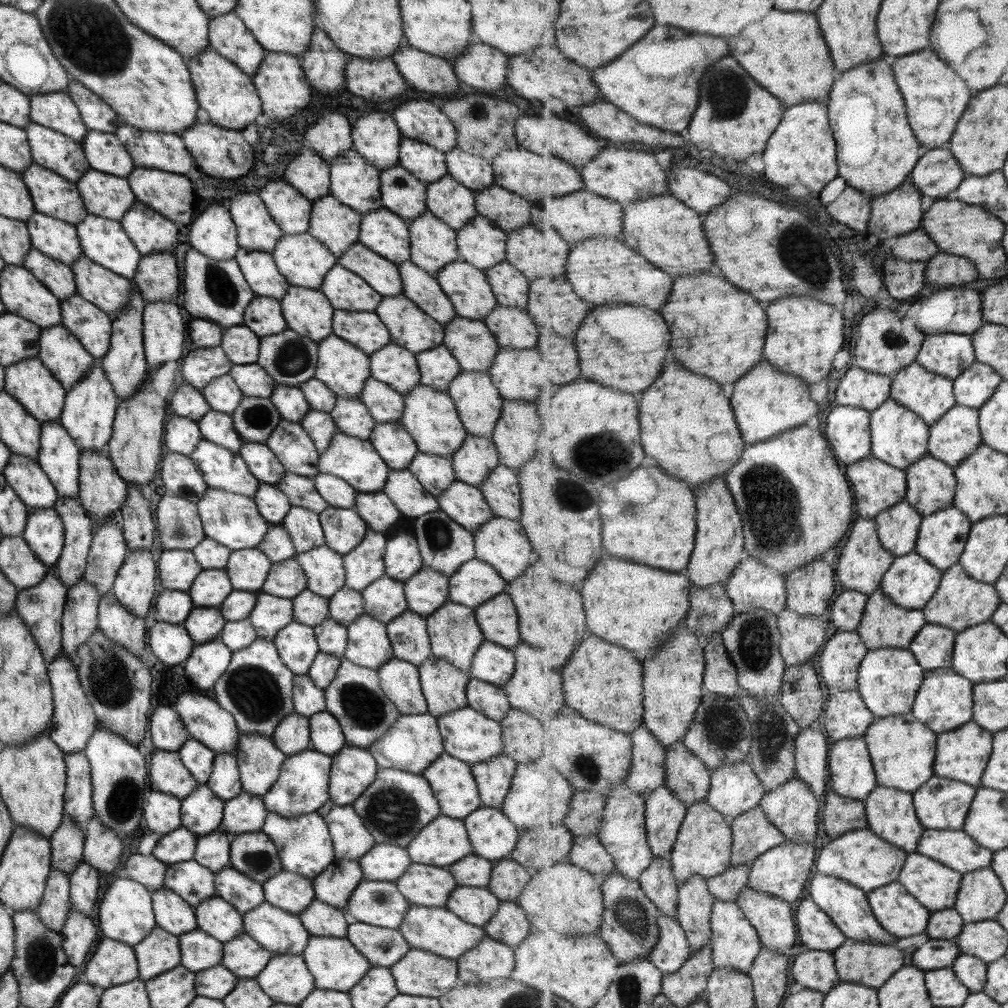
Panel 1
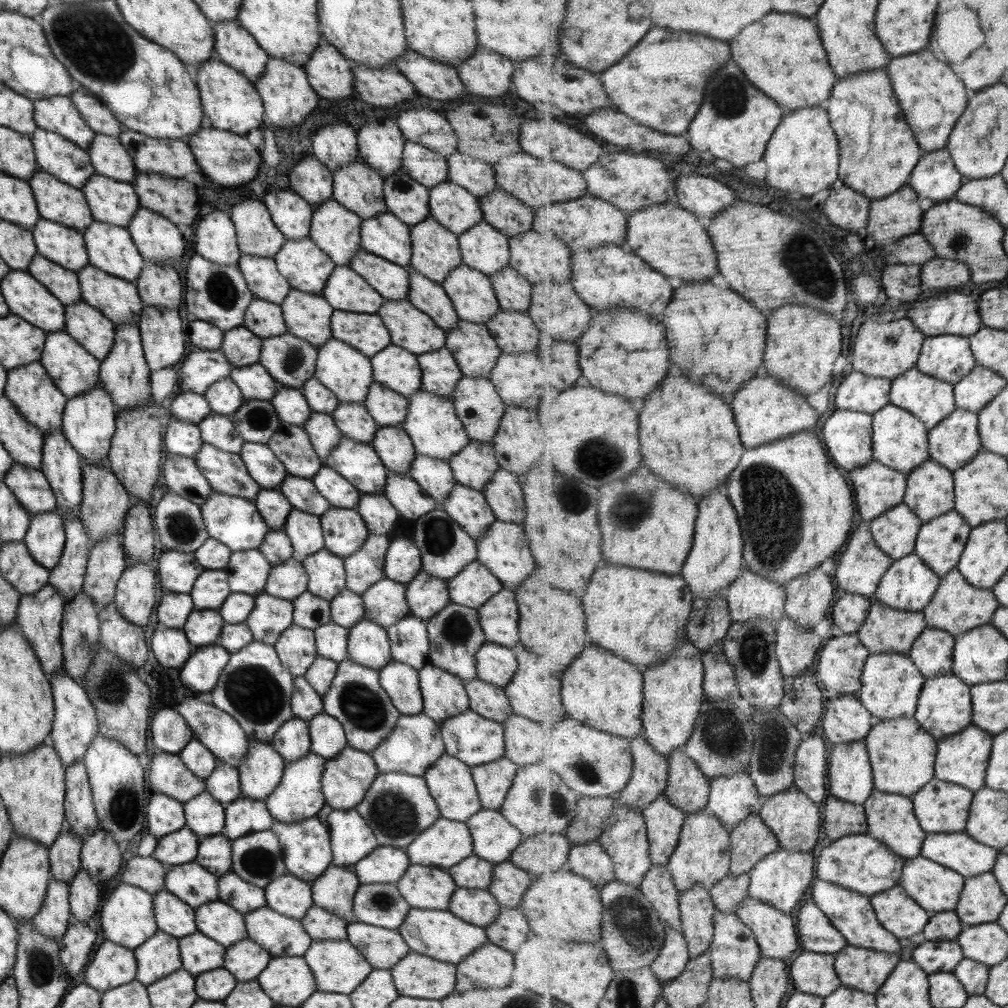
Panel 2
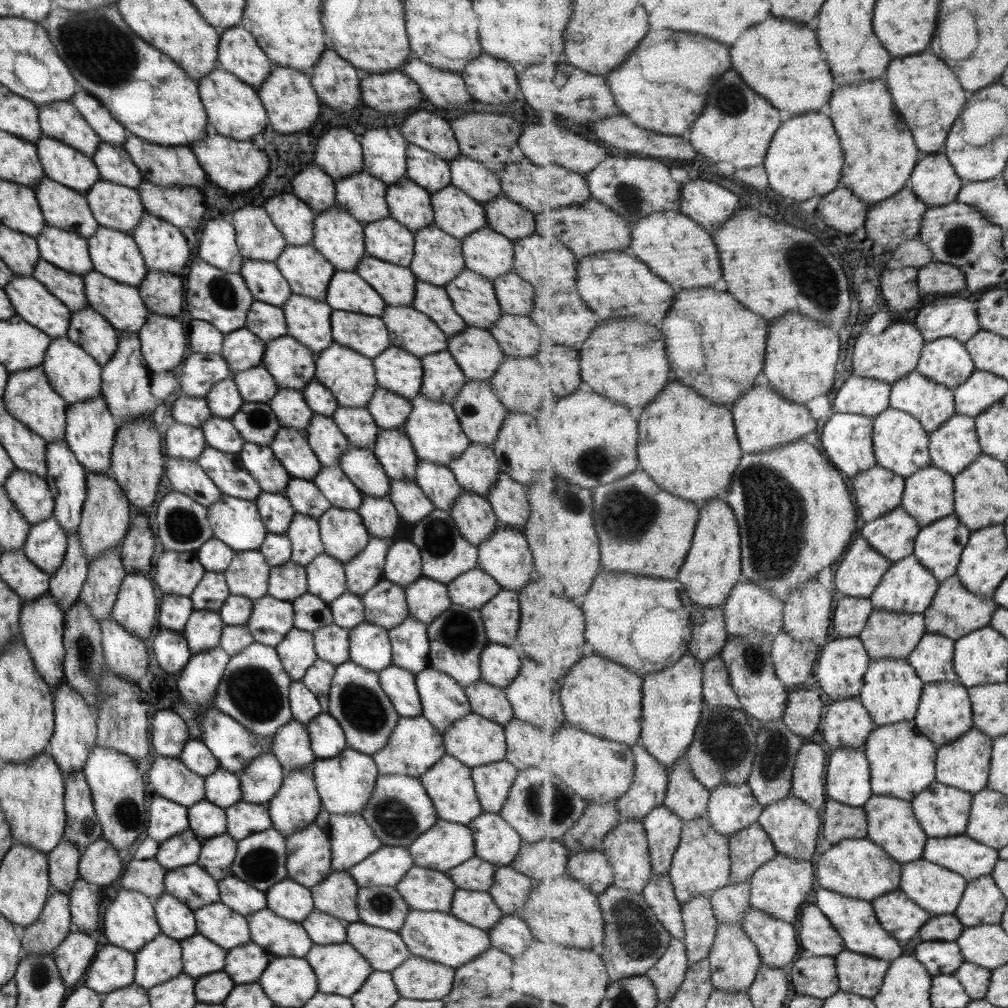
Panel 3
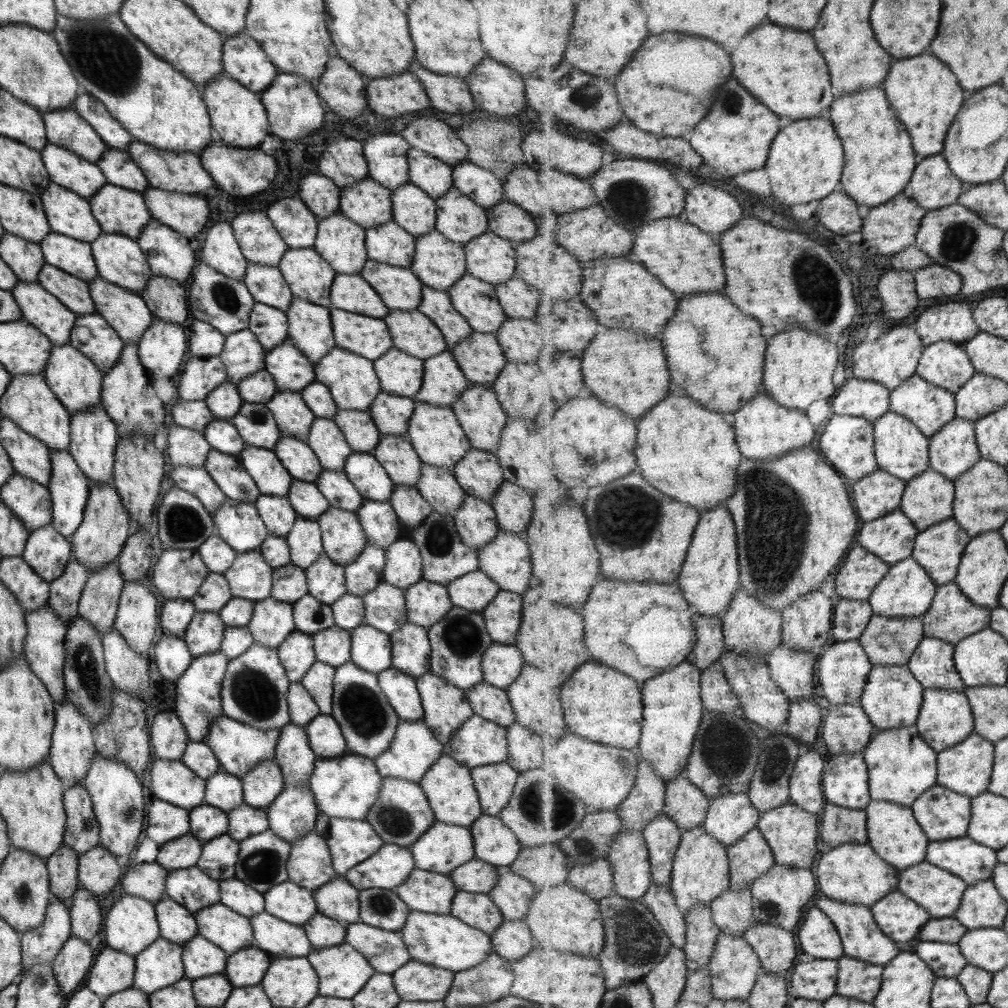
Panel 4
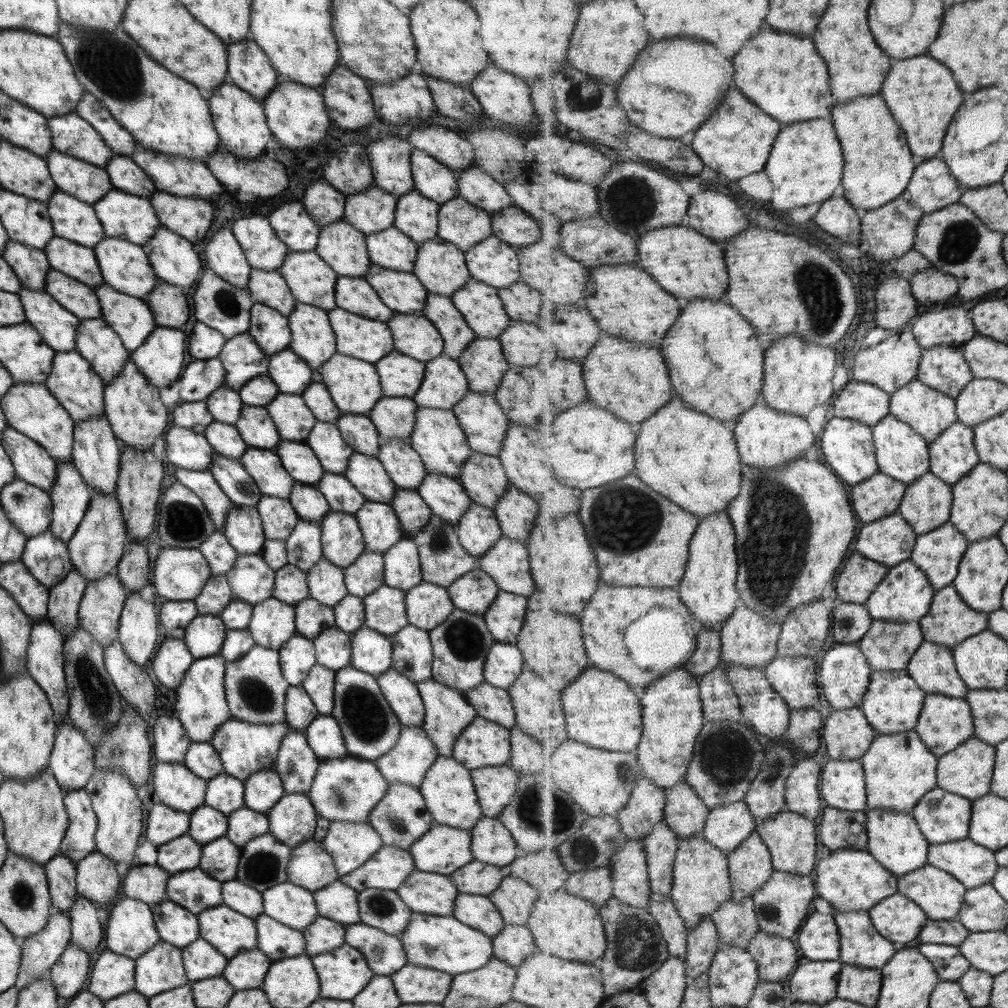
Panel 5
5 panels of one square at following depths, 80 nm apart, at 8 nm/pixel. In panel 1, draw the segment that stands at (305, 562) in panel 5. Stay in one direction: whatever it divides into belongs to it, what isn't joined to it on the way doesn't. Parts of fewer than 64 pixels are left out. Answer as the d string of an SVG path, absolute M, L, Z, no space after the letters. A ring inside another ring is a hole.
M291 506L281 526L288 532L295 554L313 550L324 544L318 514L300 506Z

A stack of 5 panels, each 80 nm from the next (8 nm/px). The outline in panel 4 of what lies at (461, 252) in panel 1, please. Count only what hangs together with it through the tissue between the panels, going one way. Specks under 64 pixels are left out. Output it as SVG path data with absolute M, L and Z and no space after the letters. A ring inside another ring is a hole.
M484 232L466 242L464 261L466 273L495 286L514 276L516 265L514 246L492 232Z

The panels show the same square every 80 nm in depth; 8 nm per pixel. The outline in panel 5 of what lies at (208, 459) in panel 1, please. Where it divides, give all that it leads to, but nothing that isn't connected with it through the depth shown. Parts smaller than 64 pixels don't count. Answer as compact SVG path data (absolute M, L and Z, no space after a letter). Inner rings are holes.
M213 452L208 471L234 506L255 507L262 497L254 480L241 466L240 461L223 458Z

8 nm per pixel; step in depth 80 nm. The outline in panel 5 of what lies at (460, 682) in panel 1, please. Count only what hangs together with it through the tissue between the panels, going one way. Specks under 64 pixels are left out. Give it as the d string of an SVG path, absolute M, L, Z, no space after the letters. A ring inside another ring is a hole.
M432 678L415 684L424 706L424 719L420 727L425 731L438 756L449 758L452 756L453 743L461 731L476 717L475 709L460 691L443 686Z

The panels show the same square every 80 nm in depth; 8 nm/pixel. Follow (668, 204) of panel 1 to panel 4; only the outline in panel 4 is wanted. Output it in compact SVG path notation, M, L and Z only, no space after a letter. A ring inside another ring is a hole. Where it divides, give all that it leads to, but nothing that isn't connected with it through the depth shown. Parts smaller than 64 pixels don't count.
M680 217L662 218L644 224L637 232L629 258L649 268L669 290L677 290L677 298L701 292L723 292L725 266L721 248L699 226Z

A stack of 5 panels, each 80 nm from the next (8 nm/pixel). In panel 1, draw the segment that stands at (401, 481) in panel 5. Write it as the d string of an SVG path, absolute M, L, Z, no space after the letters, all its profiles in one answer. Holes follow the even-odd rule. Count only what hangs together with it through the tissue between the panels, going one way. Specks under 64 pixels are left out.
M399 421L375 423L368 442L391 470L407 469L417 452Z

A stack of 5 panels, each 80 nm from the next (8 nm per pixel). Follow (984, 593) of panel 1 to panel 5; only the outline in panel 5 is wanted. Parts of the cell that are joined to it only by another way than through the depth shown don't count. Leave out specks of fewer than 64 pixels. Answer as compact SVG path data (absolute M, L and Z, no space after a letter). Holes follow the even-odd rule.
M949 585L936 591L932 608L929 609L929 612L920 620L920 625L924 631L925 640L954 649L955 646L960 645L964 640L967 640L967 638L987 630L989 619L989 614L973 610L972 607L964 601L964 598L961 598L955 585Z

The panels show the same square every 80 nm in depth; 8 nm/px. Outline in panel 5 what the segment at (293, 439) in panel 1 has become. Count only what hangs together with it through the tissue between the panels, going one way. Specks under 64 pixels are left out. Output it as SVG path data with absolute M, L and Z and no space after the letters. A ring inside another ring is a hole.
M280 441L274 452L278 456L283 470L295 483L315 485L324 473L317 457L306 445Z

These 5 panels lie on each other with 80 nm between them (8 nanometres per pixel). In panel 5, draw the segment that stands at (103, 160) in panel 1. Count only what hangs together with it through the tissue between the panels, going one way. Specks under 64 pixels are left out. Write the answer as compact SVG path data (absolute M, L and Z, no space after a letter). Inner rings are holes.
M112 155L104 166L113 188L148 199L156 192L151 179L131 160L131 157Z

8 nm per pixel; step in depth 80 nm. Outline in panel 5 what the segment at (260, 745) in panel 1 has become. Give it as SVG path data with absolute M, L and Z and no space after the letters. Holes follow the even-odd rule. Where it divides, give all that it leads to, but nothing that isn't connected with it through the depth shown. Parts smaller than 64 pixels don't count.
M273 768L249 775L243 786L244 807L263 815L266 815L284 794L281 780Z

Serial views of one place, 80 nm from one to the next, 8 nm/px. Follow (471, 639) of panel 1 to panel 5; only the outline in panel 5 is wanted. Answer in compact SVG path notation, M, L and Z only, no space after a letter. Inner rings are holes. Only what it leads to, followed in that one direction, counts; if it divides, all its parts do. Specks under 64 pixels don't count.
M458 608L439 626L429 630L432 648L432 676L435 682L441 683L462 694L480 682L483 682L482 670L489 647L495 642L487 630L483 617L467 614Z

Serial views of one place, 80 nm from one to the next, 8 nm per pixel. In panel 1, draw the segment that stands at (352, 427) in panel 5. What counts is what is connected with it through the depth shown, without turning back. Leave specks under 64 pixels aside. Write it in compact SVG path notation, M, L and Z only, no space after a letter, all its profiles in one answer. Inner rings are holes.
M336 397L334 407L328 413L338 432L363 440L371 437L375 422L358 399Z

